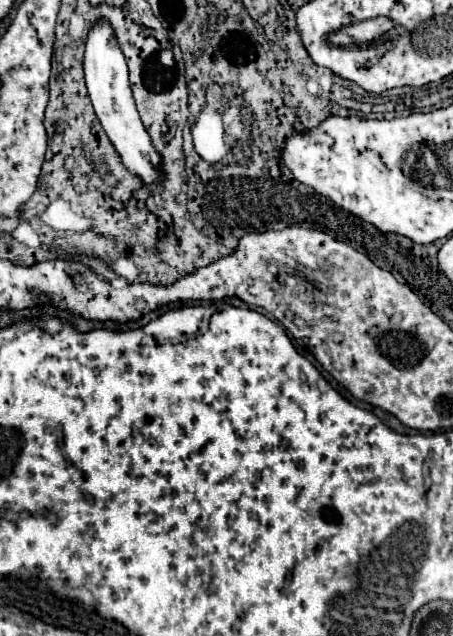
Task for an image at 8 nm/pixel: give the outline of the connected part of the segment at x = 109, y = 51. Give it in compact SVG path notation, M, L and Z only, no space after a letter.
M99 19L87 35L85 41L85 59L83 59L83 69L85 69L85 83L89 89L89 97L91 103L95 107L95 113L107 133L107 137L113 141L117 153L121 155L125 167L139 175L145 183L153 183L157 179L161 179L161 169L157 171L157 167L161 165L161 157L157 155L149 133L145 131L137 109L135 109L135 101L131 95L131 87L129 87L129 75L127 75L127 63L125 57L121 53L121 47L115 39L113 27L109 25L107 19Z

